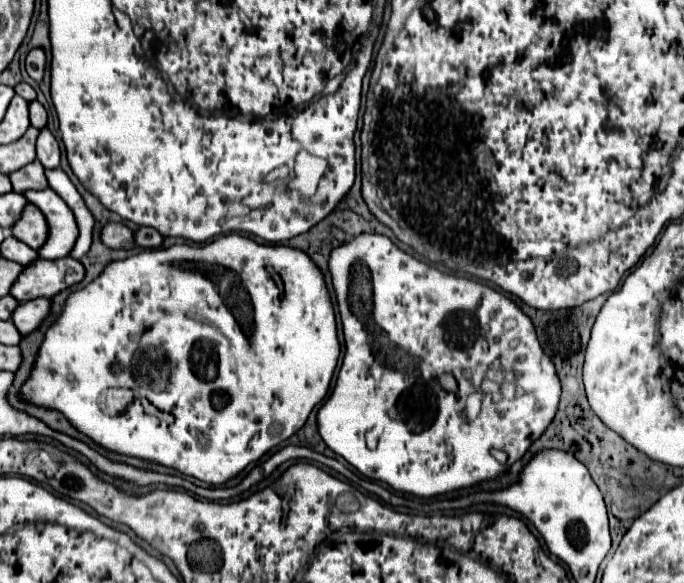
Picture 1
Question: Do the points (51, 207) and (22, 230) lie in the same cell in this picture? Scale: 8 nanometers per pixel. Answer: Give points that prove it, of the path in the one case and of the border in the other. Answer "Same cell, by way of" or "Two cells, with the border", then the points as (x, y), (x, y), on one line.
Two cells, with the border (29, 203), (34, 204), (34, 206), (37, 206), (42, 211), (49, 228), (46, 243), (38, 251)

